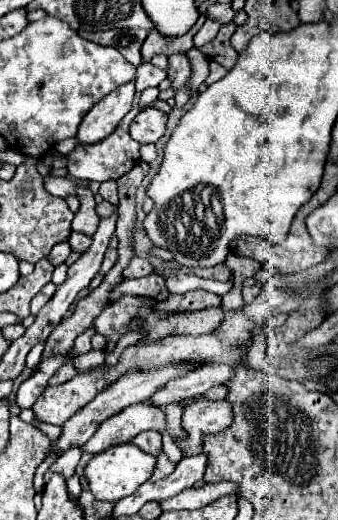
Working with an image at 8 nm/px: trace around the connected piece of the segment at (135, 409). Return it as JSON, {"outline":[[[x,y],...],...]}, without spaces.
{"outline":[[[149,402],[131,404],[125,410],[121,410],[119,414],[107,418],[97,428],[93,438],[87,444],[83,444],[81,448],[83,452],[99,454],[115,444],[131,442],[135,434],[139,434],[141,430],[155,430],[159,434],[167,434],[165,410],[159,410],[157,406],[151,406]]]}

